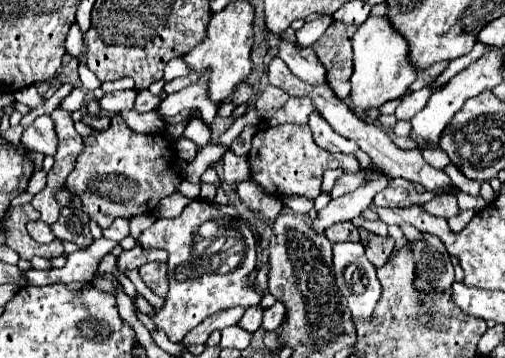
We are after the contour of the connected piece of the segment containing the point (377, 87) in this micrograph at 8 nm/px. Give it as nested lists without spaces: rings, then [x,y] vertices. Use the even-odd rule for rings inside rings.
[[[368,17],[362,27],[356,31],[354,39],[354,73],[352,73],[352,103],[362,109],[378,109],[390,99],[398,99],[406,93],[406,89],[414,83],[418,71],[410,67],[408,59],[408,43],[398,35],[390,21],[384,17]]]

